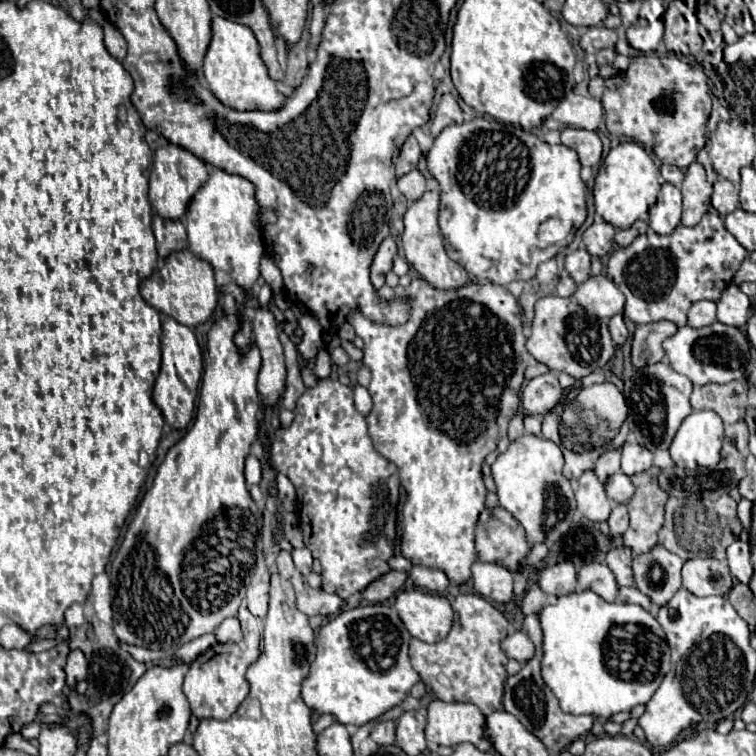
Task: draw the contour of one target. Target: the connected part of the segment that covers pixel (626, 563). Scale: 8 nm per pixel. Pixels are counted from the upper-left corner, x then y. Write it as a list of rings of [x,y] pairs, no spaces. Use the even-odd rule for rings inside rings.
[[[615,547],[607,553],[607,565],[615,573],[617,583],[621,587],[635,583],[633,573],[631,573],[631,559],[633,559],[633,553],[629,547]]]

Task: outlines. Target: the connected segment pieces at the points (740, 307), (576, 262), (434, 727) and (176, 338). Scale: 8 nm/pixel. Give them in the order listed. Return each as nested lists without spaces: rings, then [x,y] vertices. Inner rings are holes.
[[[729,283],[721,299],[717,301],[717,321],[733,327],[743,327],[747,323],[747,313],[751,311],[751,299],[741,293],[735,283]]]
[[[577,249],[565,257],[565,269],[575,279],[577,285],[581,285],[591,275],[591,255],[587,249]]]
[[[433,699],[427,707],[425,737],[437,745],[471,743],[479,751],[489,751],[491,741],[485,735],[485,715],[471,703],[445,703]]]
[[[165,317],[163,335],[161,335],[161,353],[163,353],[163,361],[153,387],[153,401],[161,409],[165,421],[171,427],[183,429],[193,419],[193,411],[195,411],[195,399],[197,399],[199,381],[203,374],[201,349],[197,345],[195,333],[187,325],[173,321],[173,317]]]

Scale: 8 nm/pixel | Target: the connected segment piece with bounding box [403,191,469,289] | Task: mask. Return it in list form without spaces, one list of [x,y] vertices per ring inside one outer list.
[[[425,191],[421,199],[417,199],[409,205],[409,209],[405,213],[405,231],[403,231],[405,257],[429,285],[433,285],[437,289],[457,289],[469,281],[469,275],[461,265],[457,265],[455,261],[451,261],[447,257],[441,235],[439,235],[437,213],[439,213],[439,193],[437,191]]]

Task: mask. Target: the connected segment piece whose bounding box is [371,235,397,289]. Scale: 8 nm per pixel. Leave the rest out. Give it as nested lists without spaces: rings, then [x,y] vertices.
[[[389,235],[385,237],[385,241],[381,243],[375,259],[373,259],[373,265],[371,265],[371,283],[375,289],[381,289],[383,283],[385,283],[385,275],[387,271],[393,267],[393,259],[397,255],[397,243],[395,239]]]

